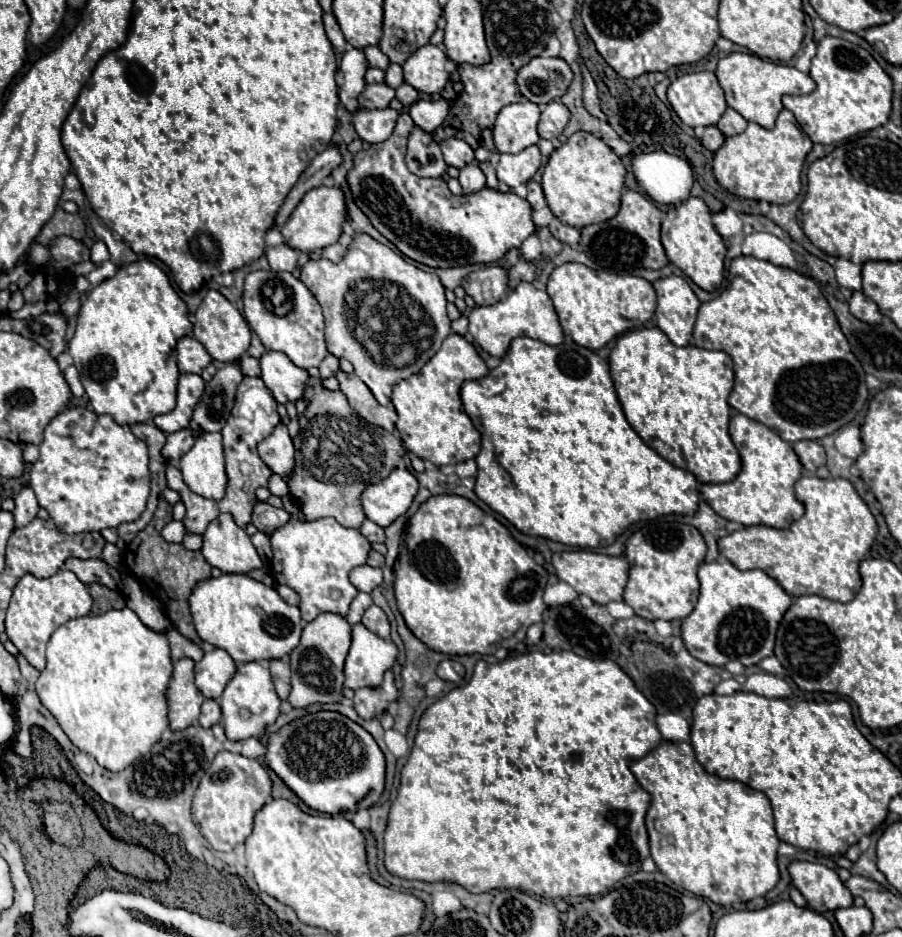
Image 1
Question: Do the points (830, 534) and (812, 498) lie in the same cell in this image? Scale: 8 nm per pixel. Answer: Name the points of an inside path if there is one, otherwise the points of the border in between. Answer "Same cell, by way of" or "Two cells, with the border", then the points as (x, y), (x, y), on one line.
Same cell, by way of (828, 534), (821, 498)

